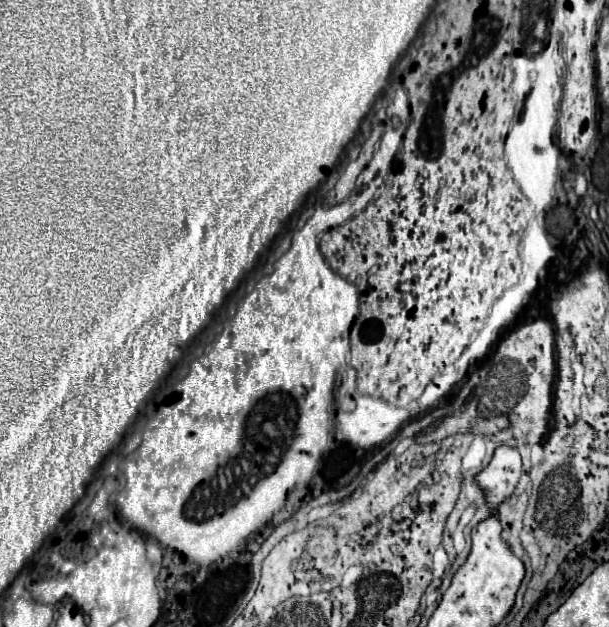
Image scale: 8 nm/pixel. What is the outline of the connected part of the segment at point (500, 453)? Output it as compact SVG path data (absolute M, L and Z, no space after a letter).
M501 446L495 450L493 460L489 466L477 474L479 486L487 492L487 498L491 504L497 504L499 500L505 500L511 496L515 484L521 476L521 456L515 448Z

